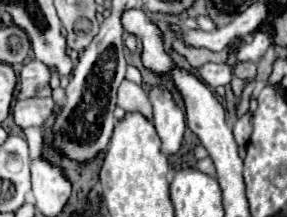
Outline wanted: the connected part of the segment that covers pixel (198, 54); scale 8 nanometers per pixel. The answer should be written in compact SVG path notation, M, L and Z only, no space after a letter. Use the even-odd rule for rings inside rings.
M178 40L172 44L172 48L174 48L178 54L186 56L186 60L188 60L194 68L204 66L206 62L216 62L216 64L222 64L222 62L226 62L226 52L228 52L228 50L222 50L222 52L218 52L218 54L212 54L210 50L182 46L182 42L178 42Z

